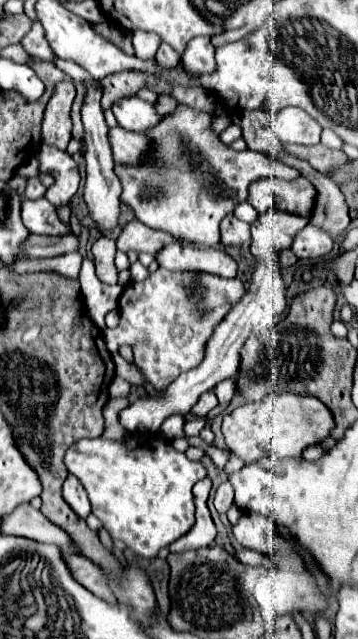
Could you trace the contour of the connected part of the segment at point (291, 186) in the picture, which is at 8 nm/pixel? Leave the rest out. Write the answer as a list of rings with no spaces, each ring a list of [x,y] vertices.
[[[267,177],[251,183],[249,203],[259,211],[277,207],[281,211],[291,211],[297,215],[311,215],[315,209],[317,189],[305,177],[295,181],[283,181],[277,177]]]

